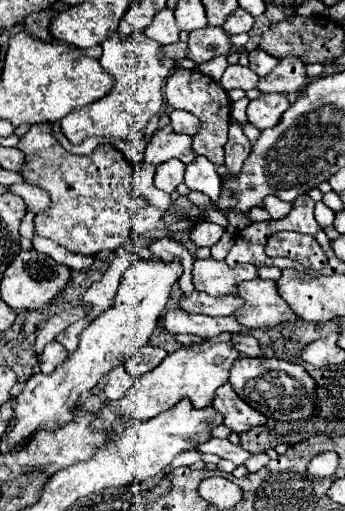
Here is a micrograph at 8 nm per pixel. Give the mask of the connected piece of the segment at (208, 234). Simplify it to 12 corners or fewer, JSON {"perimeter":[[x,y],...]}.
{"perimeter":[[210,221],[198,223],[190,239],[198,247],[212,247],[224,229]]}

